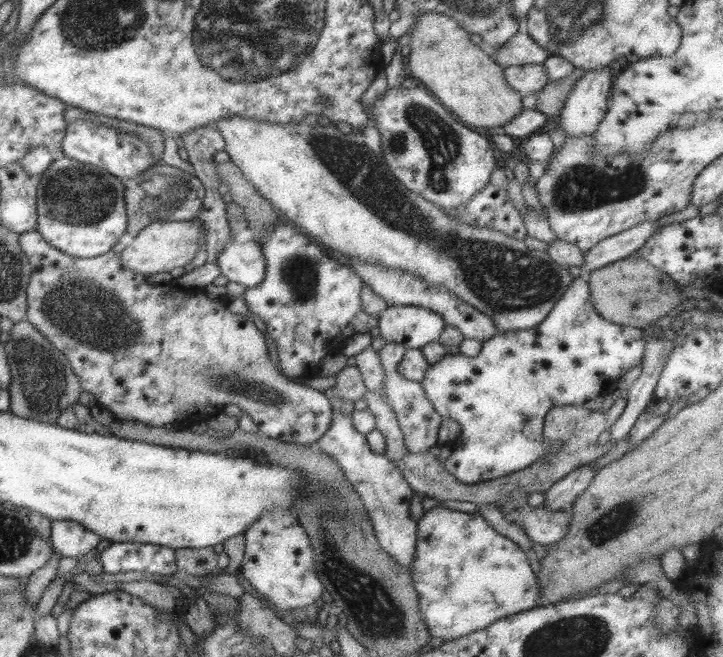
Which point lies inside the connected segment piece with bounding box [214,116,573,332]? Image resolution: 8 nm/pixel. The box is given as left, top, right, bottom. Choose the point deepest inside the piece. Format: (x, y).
(334, 185)

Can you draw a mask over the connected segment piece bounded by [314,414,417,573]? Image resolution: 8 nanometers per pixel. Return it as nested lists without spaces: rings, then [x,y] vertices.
[[[332,414],[330,428],[314,445],[321,453],[333,458],[347,482],[359,495],[370,518],[379,546],[409,573],[417,543],[416,521],[409,517],[409,502],[414,490],[401,477],[399,470],[385,455],[369,450],[365,435],[358,434],[351,425],[350,416]]]

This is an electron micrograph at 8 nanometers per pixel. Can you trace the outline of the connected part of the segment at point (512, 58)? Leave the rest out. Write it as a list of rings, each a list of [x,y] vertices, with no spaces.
[[[516,32],[503,47],[491,55],[493,62],[502,68],[510,65],[542,64],[552,56],[545,48],[541,48],[523,32]]]

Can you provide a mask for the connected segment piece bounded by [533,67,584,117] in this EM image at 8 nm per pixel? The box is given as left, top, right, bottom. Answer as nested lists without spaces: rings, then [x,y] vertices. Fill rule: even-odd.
[[[575,67],[571,74],[565,75],[559,80],[549,80],[540,92],[536,93],[533,109],[547,117],[553,114],[559,115],[569,92],[573,88],[573,84],[583,76],[583,73],[582,68]]]

